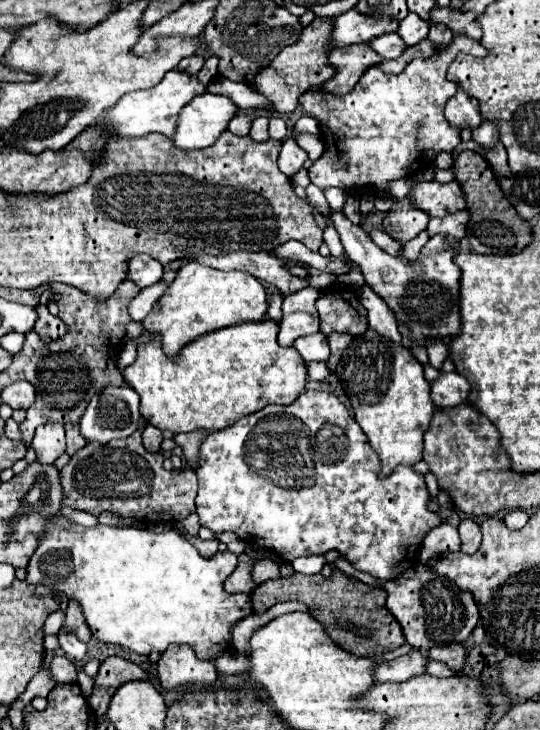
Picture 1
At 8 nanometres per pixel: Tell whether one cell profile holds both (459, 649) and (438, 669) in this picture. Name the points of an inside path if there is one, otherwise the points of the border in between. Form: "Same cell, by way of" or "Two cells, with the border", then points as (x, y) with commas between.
Two cells, with the border (430, 660), (444, 662), (445, 664), (449, 665), (449, 668), (458, 671)

